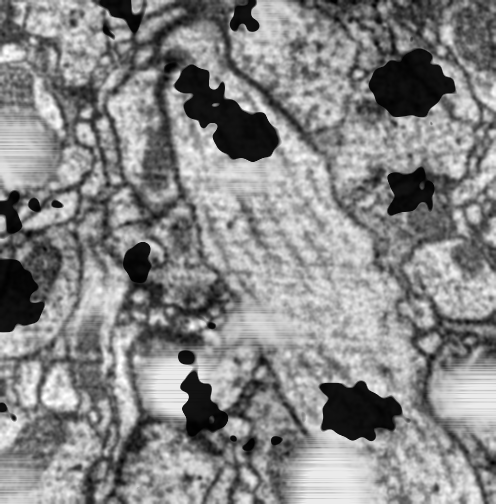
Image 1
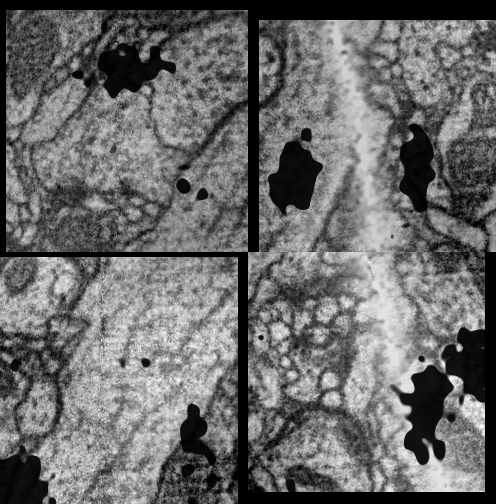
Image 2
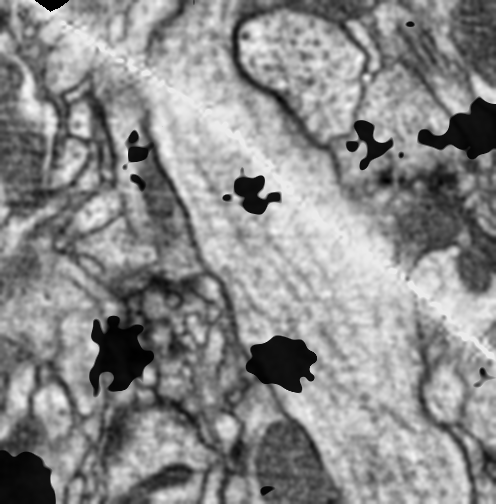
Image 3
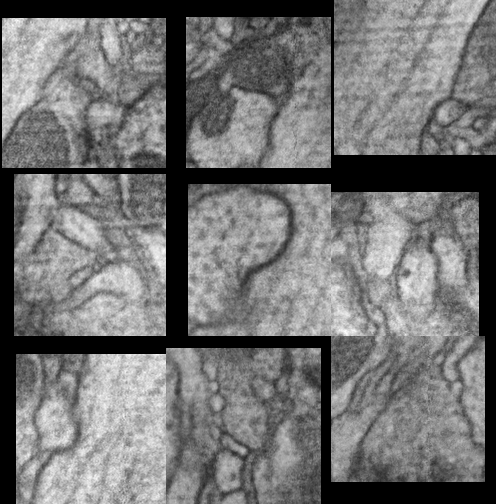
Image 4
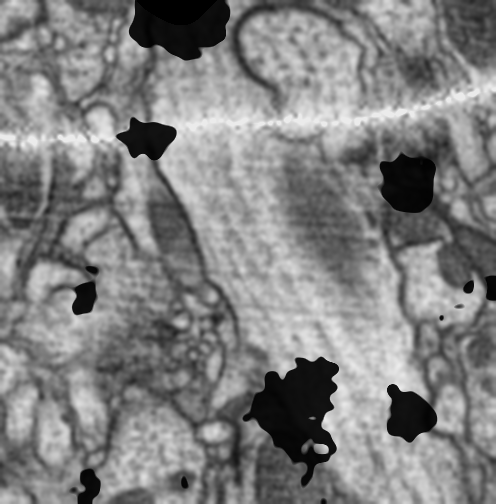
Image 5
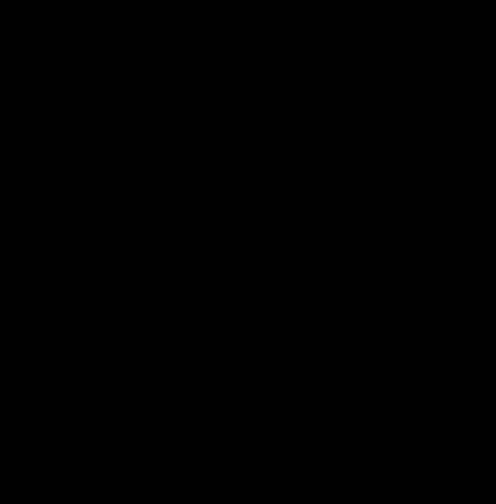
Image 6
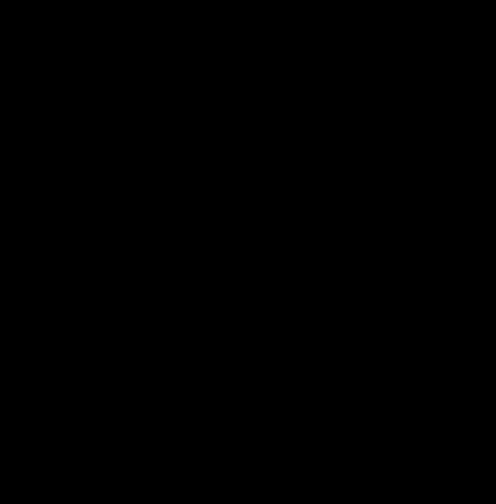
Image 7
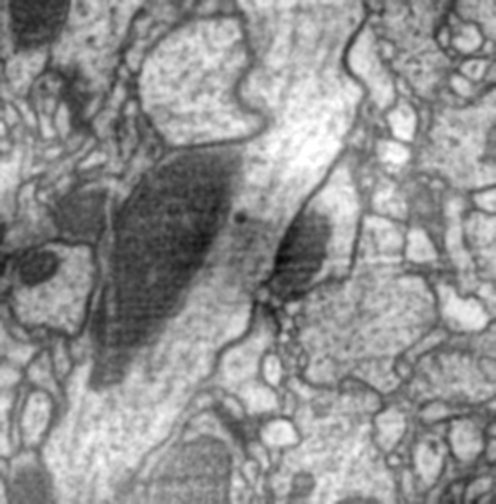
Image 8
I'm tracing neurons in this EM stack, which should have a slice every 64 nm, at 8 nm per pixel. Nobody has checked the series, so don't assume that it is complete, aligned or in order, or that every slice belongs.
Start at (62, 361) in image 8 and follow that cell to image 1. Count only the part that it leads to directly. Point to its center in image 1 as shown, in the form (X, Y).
(417, 310)

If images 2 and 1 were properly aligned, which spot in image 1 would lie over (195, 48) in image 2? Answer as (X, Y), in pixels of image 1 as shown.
(308, 30)

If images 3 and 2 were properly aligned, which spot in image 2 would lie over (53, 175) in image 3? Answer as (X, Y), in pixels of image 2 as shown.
(441, 193)

